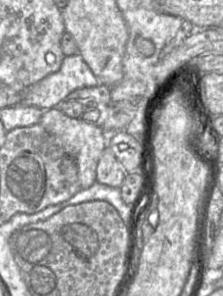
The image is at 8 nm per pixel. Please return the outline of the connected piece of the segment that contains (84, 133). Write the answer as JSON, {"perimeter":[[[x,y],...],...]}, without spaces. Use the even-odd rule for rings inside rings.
{"perimeter":[[[59,108],[44,110],[39,123],[57,141],[57,144],[74,159],[77,165],[80,188],[87,189],[91,187],[93,183],[96,182],[96,168],[99,159],[107,147],[107,133],[94,123],[88,123],[81,118],[71,118],[67,116]]]}

